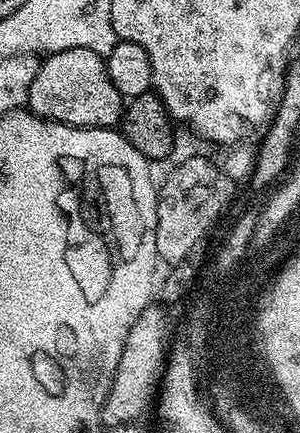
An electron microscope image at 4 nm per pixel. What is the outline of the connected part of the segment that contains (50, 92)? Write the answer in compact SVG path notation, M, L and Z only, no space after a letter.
M68 48L41 59L36 80L32 80L32 88L28 88L26 106L36 116L53 118L69 126L101 126L114 128L122 121L124 99L106 71L106 59L101 54L92 52L92 48Z

